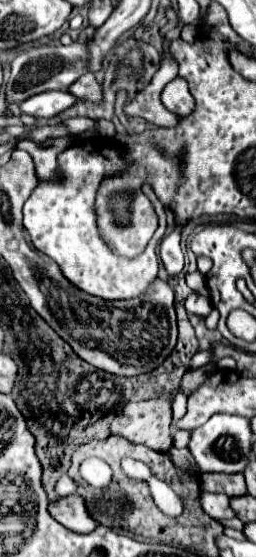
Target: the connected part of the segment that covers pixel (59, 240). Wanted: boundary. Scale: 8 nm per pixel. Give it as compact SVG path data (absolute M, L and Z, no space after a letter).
M95 137L91 141L67 147L57 161L61 179L39 183L39 187L33 189L31 197L25 201L23 207L23 225L29 231L33 245L45 255L49 255L53 261L57 261L63 275L75 287L101 299L131 299L141 295L147 289L147 285L157 277L159 261L155 249L166 234L167 221L165 207L156 194L153 194L153 188L142 185L141 190L151 201L159 217L159 227L145 251L135 259L123 259L113 255L113 251L103 243L95 227L93 201L101 179L105 175L117 173L123 167L119 159L119 149L115 147L117 143L103 137Z

